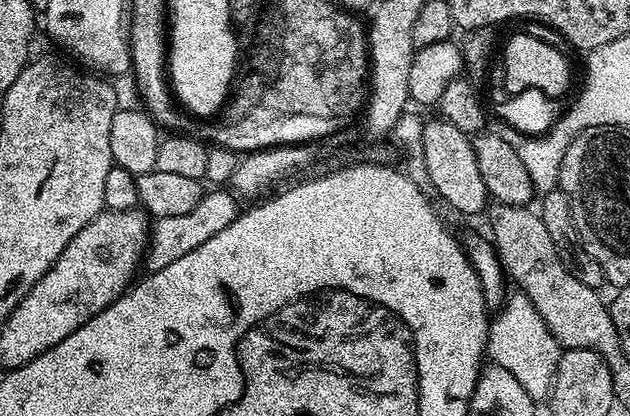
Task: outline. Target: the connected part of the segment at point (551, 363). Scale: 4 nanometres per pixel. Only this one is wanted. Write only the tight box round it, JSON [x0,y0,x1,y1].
[487,293,562,400]

